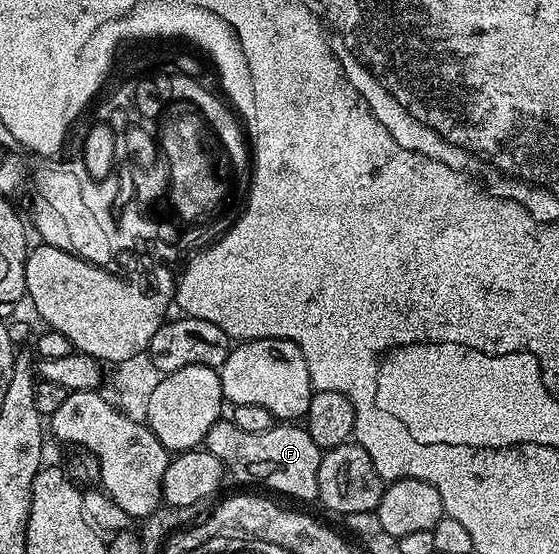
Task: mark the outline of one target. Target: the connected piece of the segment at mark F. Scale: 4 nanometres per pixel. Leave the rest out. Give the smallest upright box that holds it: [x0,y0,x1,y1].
[203,420,322,498]

